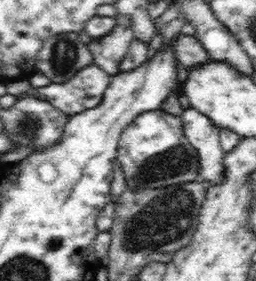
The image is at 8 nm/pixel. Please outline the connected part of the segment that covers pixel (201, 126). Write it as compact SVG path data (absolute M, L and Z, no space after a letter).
M193 106L180 115L188 143L199 154L199 174L205 187L218 184L224 178L223 148L220 145L219 128L205 114Z

